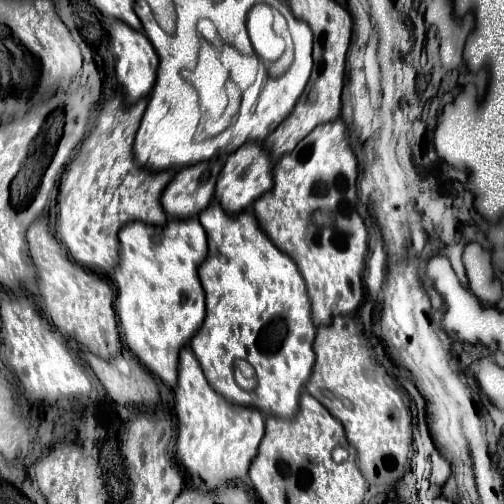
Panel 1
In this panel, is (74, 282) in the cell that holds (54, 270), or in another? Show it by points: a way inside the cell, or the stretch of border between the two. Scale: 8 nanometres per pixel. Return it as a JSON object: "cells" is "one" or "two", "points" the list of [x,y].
{"cells":"one","points":[[63,277]]}

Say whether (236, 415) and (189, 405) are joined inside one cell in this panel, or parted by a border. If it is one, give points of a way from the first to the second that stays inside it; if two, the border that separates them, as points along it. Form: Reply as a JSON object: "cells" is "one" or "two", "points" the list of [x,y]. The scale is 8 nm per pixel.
{"cells":"one","points":[[223,412],[192,402]]}

